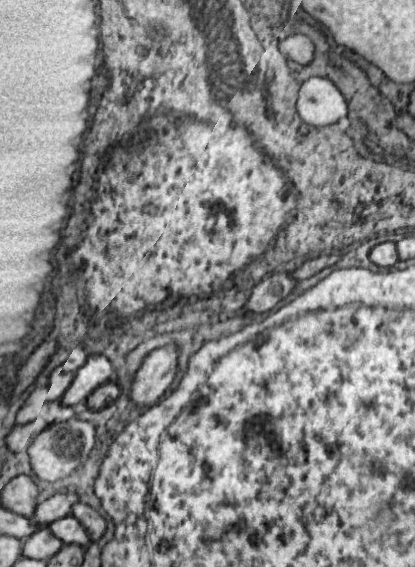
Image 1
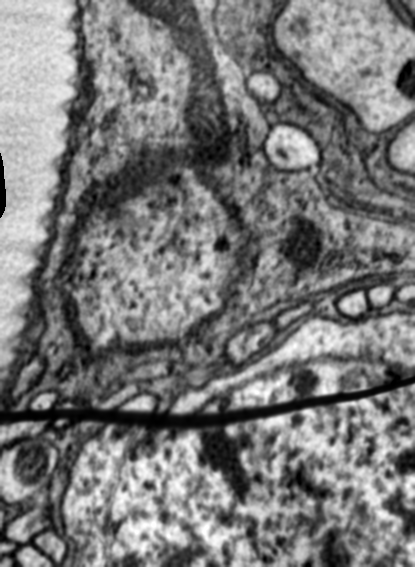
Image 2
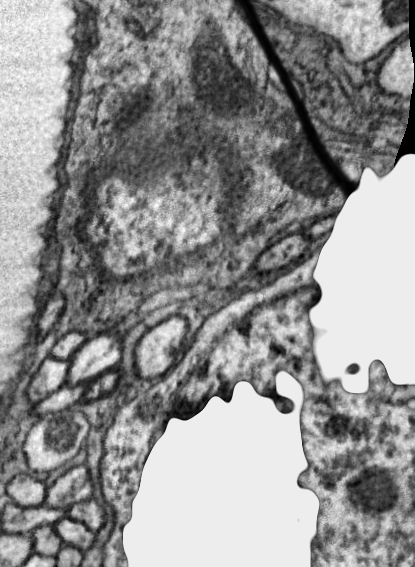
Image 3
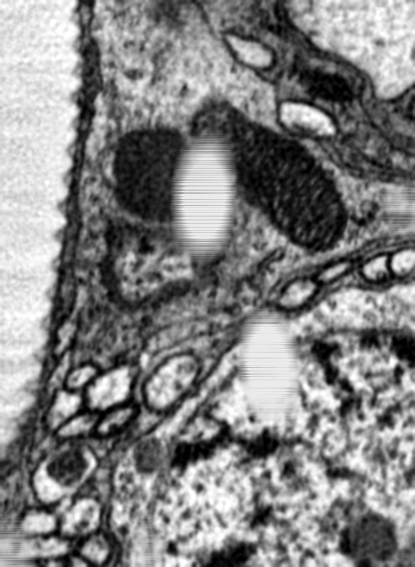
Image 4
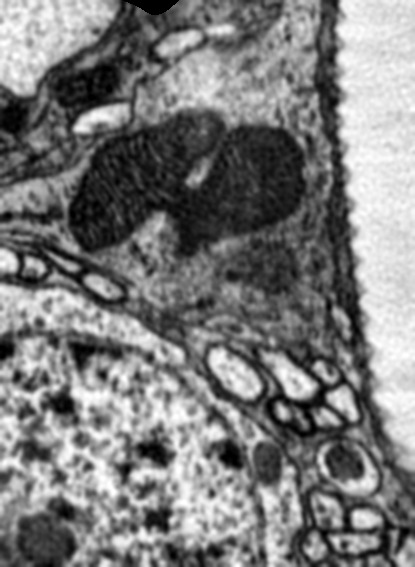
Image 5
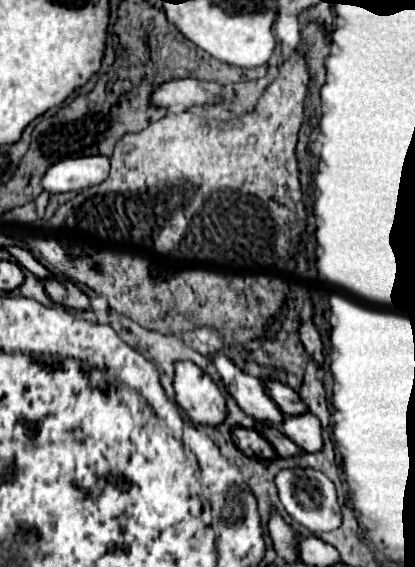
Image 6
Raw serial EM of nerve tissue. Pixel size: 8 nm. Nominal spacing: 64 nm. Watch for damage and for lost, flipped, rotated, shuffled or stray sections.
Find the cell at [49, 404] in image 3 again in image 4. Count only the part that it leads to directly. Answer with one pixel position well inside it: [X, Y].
[85, 424]

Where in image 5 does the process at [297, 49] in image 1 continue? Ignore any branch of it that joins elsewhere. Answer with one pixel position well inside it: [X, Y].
[172, 45]

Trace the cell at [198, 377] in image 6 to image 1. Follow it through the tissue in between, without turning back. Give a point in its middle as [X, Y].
[158, 372]

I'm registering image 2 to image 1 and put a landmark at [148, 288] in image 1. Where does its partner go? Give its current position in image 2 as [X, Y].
[113, 339]

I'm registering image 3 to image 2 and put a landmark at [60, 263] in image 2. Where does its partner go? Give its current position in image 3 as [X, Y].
[66, 213]

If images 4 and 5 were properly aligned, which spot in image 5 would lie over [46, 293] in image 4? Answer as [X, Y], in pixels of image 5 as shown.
[368, 293]

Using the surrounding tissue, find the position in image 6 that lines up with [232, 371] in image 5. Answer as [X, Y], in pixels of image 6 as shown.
[205, 399]

